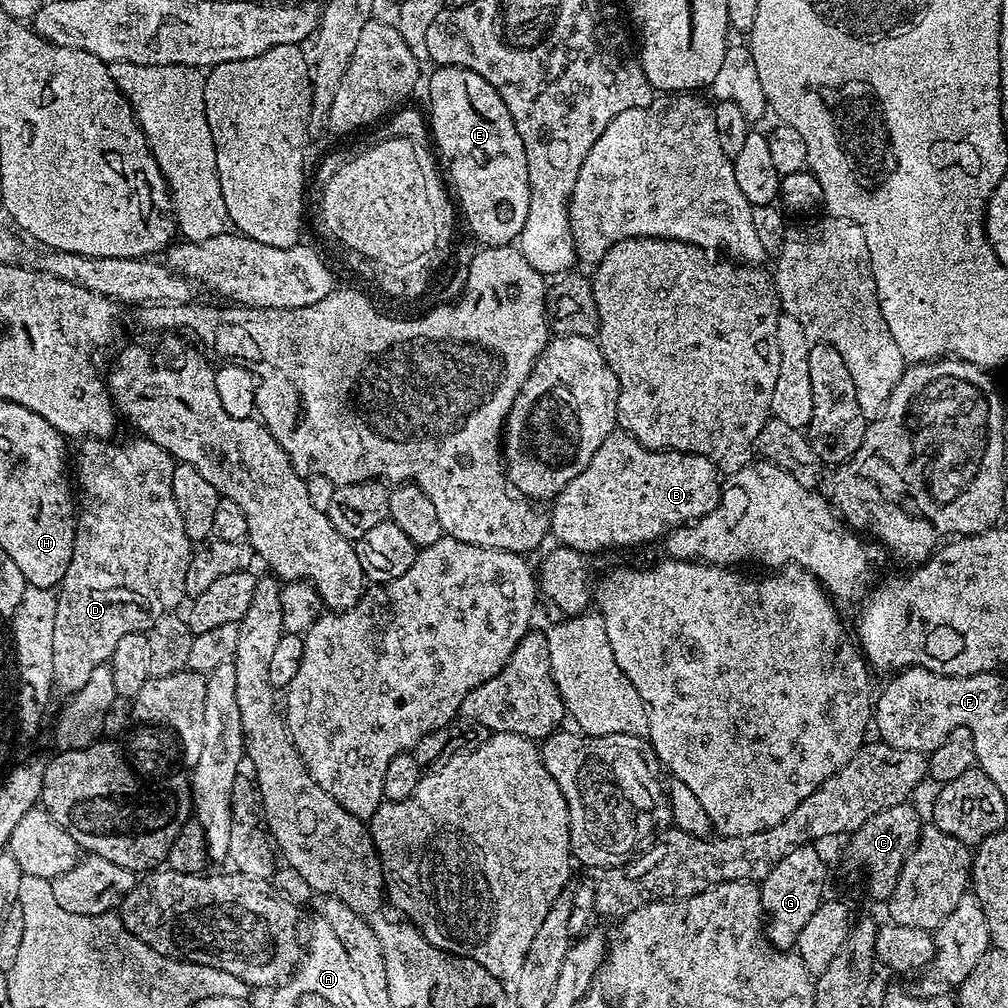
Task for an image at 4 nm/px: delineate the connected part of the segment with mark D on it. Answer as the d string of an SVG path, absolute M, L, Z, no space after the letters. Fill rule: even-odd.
M84 438L79 441L80 449L76 452L76 472L74 468L74 488L78 495L75 497L74 503L76 506L76 533L74 534L74 550L70 554L70 566L66 566L66 574L60 580L58 591L56 592L56 613L54 614L54 678L52 683L57 693L64 692L63 694L71 694L78 691L86 684L87 679L94 670L102 665L111 661L114 654L114 646L118 646L118 638L122 638L125 634L131 632L147 633L151 628L153 622L158 618L162 618L165 612L171 612L179 609L179 604L186 600L186 570L190 566L190 558L194 551L194 541L186 534L186 530L182 526L182 514L178 514L178 502L174 502L172 495L174 494L174 470L176 469L177 461L172 459L172 455L166 450L162 450L162 446L158 446L152 440L145 440L143 438L135 438L129 444L115 444L115 439L112 438Z

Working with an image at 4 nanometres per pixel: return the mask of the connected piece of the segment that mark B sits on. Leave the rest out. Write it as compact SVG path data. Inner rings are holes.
M623 430L611 432L594 450L594 458L556 495L550 504L550 532L557 536L565 548L574 548L585 554L593 554L602 548L632 548L635 544L648 544L651 540L667 537L669 532L685 527L708 516L720 501L721 473L706 458L693 452L653 450L642 446Z

